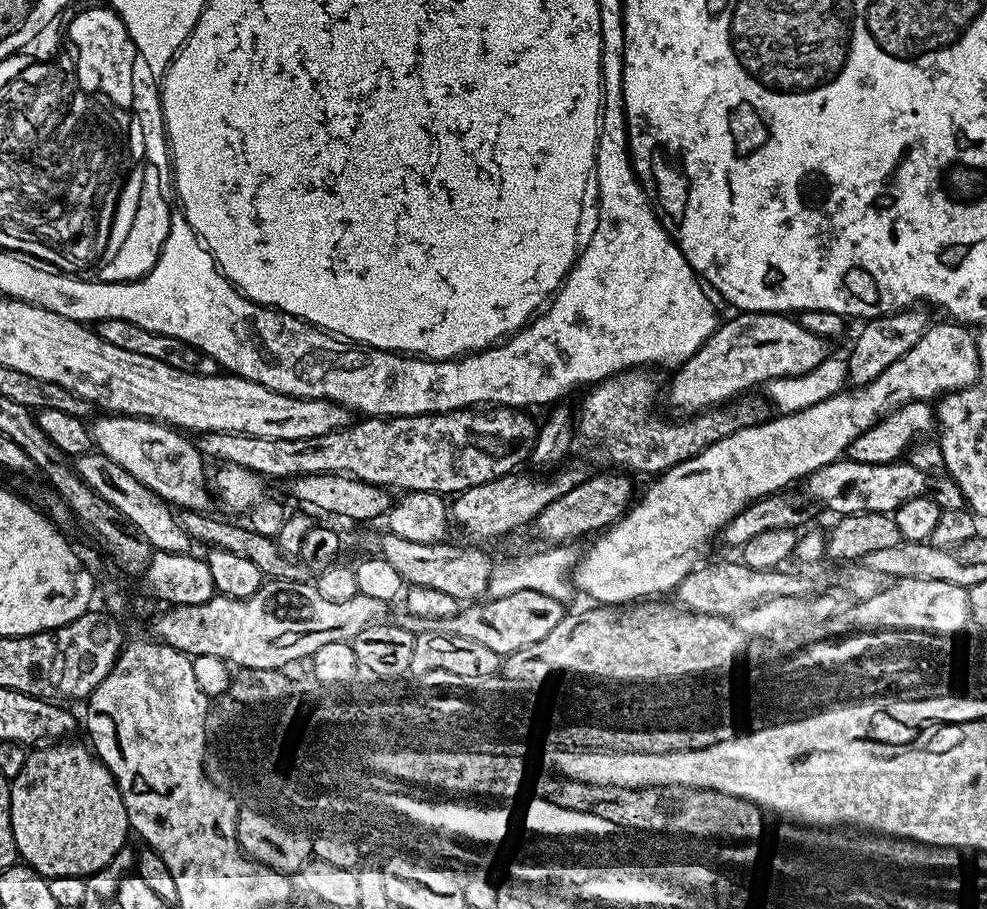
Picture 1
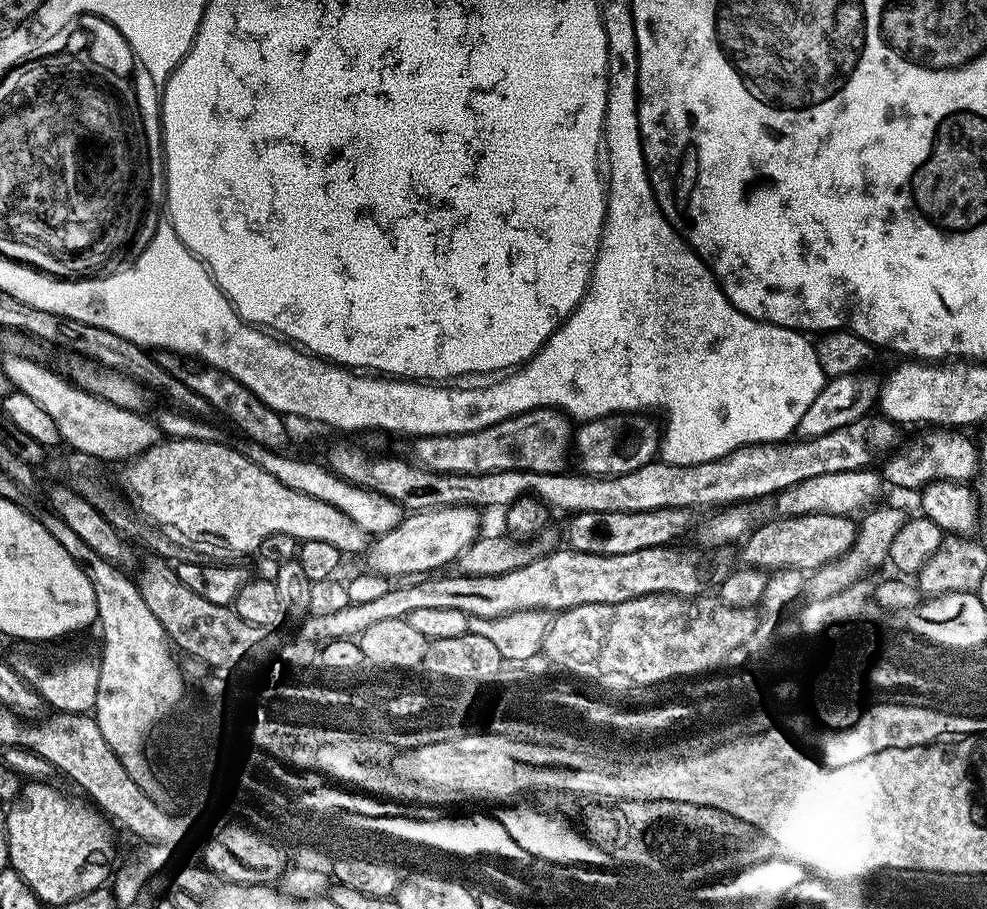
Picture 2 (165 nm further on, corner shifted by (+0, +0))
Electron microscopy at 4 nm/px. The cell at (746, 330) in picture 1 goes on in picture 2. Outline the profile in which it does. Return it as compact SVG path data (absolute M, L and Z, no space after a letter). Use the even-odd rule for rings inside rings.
M613 414L603 416L597 420L583 421L574 432L574 460L580 463L579 471L590 476L621 476L630 474L630 470L638 470L642 466L651 464L657 459L660 451L660 438L662 435L658 424L647 420L644 414Z

